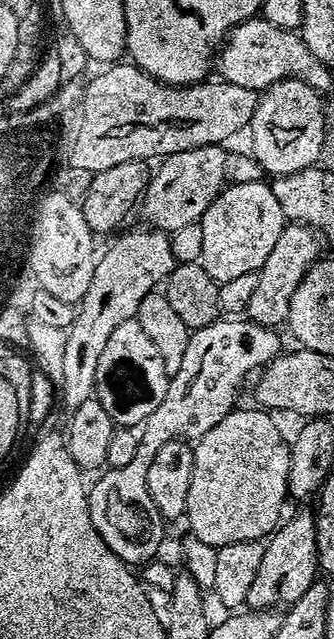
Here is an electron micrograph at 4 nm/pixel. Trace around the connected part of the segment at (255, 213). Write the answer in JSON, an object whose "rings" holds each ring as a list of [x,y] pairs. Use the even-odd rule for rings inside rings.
{"rings":[[[264,179],[225,185],[214,203],[206,207],[199,222],[202,227],[202,255],[198,263],[217,283],[260,270],[286,224],[282,205],[275,199],[271,184]]]}

